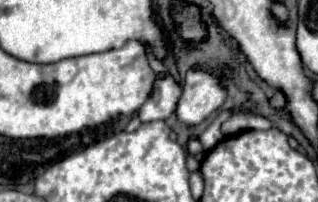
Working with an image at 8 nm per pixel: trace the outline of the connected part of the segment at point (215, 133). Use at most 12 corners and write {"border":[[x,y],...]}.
{"border":[[220,113],[212,125],[200,135],[204,151],[212,149],[224,139],[220,131],[230,113]]}

